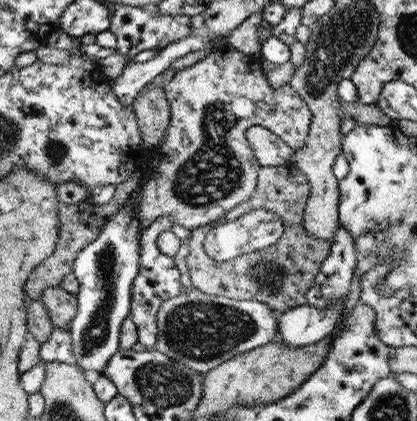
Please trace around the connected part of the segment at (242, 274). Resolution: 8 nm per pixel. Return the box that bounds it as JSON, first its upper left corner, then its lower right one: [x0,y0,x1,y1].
[186,166,332,313]

